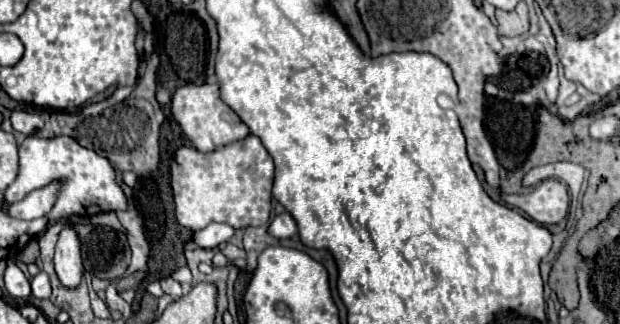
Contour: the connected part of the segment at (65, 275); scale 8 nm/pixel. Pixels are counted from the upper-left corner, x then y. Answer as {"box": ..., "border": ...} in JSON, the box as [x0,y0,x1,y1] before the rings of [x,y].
{"box":[54,225,82,289],"border":[[[68,225],[58,239],[54,267],[60,283],[66,289],[76,289],[82,281],[82,259],[80,259],[80,241],[72,225]]]}

